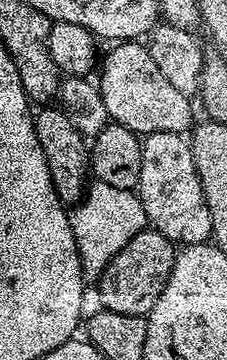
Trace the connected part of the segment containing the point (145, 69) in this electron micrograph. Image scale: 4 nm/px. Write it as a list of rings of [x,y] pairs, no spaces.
[[[140,40],[123,41],[112,46],[99,65],[99,86],[106,104],[108,120],[144,135],[171,131],[182,135],[194,128],[190,98],[180,93],[160,74],[146,46]]]

